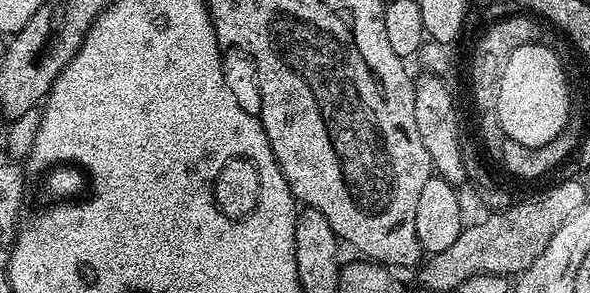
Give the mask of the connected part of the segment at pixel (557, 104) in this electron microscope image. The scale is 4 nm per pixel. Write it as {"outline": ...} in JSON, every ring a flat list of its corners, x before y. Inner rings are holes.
{"outline":[[540,43,517,47,504,65,497,98,497,114,506,140,541,147,557,139,571,114,570,93,563,65,553,50]]}

